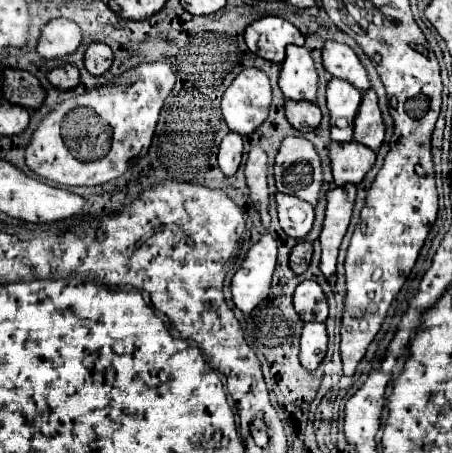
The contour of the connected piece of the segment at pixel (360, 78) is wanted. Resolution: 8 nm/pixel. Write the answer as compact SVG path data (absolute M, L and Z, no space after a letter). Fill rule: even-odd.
M325 41L325 45L323 45L323 67L333 77L349 81L359 91L365 91L371 87L369 77L365 73L365 67L361 65L355 51L345 43Z

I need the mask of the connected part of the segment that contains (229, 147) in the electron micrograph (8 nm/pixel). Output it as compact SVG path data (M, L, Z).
M227 133L219 145L219 167L225 175L233 175L243 157L243 139L239 133Z

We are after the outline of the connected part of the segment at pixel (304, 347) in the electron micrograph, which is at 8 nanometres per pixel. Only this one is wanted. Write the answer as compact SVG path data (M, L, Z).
M305 323L301 331L301 351L299 361L305 369L317 369L327 351L327 331L325 323Z

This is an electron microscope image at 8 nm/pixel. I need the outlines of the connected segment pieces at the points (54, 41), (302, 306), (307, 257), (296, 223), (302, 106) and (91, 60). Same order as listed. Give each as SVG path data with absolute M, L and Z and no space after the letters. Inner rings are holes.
M51 19L41 29L37 53L45 59L55 59L73 53L81 43L81 31L77 23L69 19Z
M303 281L297 285L293 295L293 307L301 321L325 321L327 319L327 299L319 283Z
M299 241L299 243L291 249L289 267L293 269L293 273L297 273L297 275L305 273L305 269L307 269L309 263L311 263L311 253L313 253L313 247L311 247L309 241Z
M277 193L275 199L277 199L279 223L283 231L289 237L303 239L313 227L313 205L285 193Z
M285 101L287 121L303 133L313 131L321 123L321 111L311 101Z
M91 43L85 51L85 69L91 75L103 75L113 63L113 51L105 43Z

